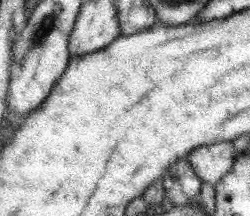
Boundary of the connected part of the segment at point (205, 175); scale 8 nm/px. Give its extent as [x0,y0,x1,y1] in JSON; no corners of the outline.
[186,141,234,186]

